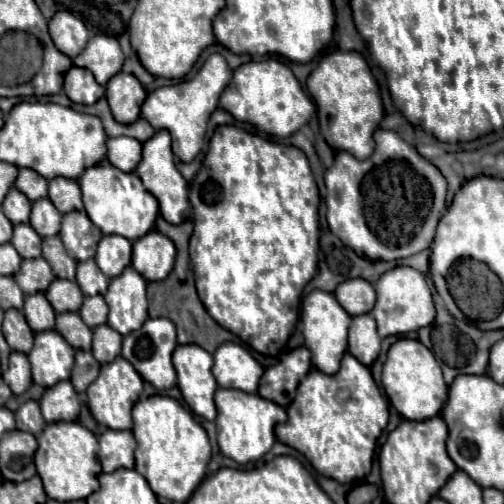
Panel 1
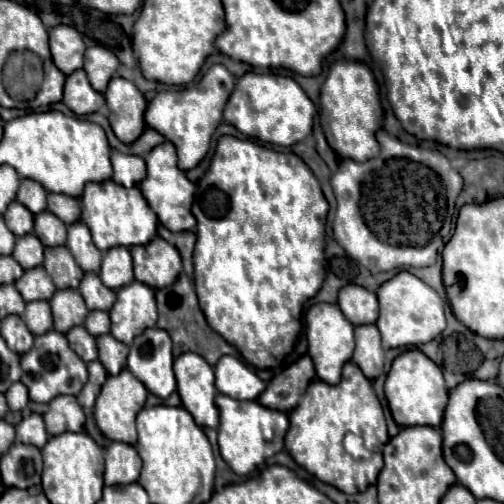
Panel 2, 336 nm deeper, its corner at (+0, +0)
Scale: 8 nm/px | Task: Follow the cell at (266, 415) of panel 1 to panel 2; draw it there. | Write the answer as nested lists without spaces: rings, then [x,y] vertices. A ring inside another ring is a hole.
[[[216,395],[216,407],[220,409],[218,445],[222,459],[238,475],[248,475],[266,459],[284,449],[284,433],[288,431],[288,415],[276,409],[264,409],[258,401],[238,401],[228,395]]]

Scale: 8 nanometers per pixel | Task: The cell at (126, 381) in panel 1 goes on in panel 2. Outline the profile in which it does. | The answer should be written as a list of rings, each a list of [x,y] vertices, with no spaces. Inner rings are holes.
[[[122,369],[116,377],[108,377],[108,381],[104,383],[104,389],[100,389],[100,397],[96,399],[94,405],[94,419],[98,429],[112,441],[122,441],[128,445],[136,443],[136,413],[144,407],[146,403],[146,387],[142,381],[138,381],[128,369]]]

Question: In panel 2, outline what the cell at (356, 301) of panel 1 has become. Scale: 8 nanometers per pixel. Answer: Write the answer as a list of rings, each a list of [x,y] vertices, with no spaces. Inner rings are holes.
[[[350,283],[350,285],[342,287],[338,293],[338,305],[340,305],[344,317],[348,317],[348,321],[352,321],[352,325],[374,323],[378,317],[376,293],[368,291],[362,285]]]

